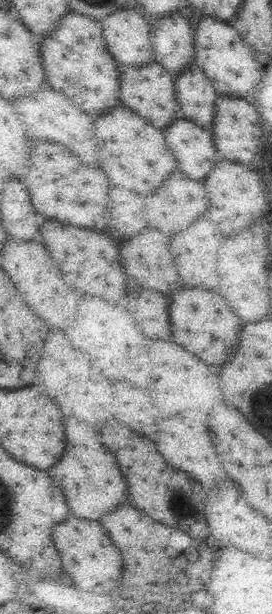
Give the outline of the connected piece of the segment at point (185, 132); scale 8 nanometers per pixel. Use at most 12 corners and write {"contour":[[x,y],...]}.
{"contour":[[162,126],[177,169],[202,179],[218,158],[209,126]]}

